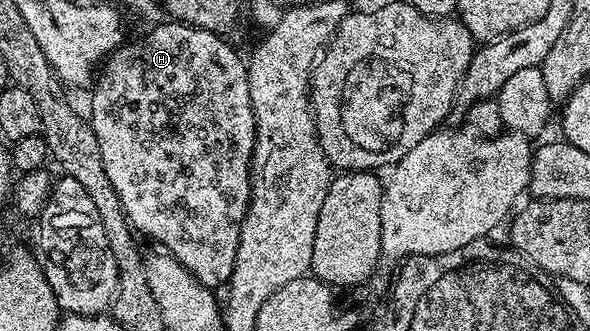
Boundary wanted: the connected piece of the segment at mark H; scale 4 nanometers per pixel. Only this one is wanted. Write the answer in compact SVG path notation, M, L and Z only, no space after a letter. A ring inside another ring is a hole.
M178 22L157 24L147 31L151 32L145 33L140 40L128 39L107 57L93 84L95 93L91 96L89 123L93 134L97 134L97 146L101 146L101 162L105 162L105 174L109 174L113 190L117 190L117 198L121 198L121 206L127 215L128 224L136 233L144 232L149 239L156 240L159 243L156 245L162 246L170 255L176 256L203 285L215 290L218 289L218 284L226 285L233 274L237 258L237 242L241 238L241 222L251 201L251 155L255 145L255 115L249 98L247 65L244 57L242 55L239 57L223 41L224 37L220 33Z

